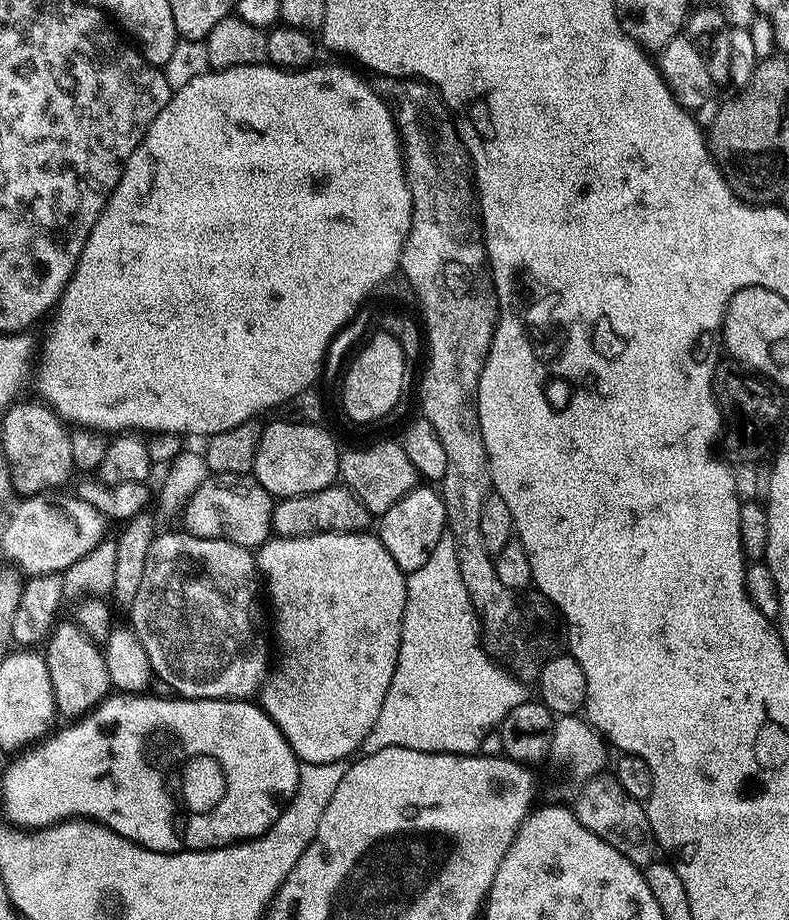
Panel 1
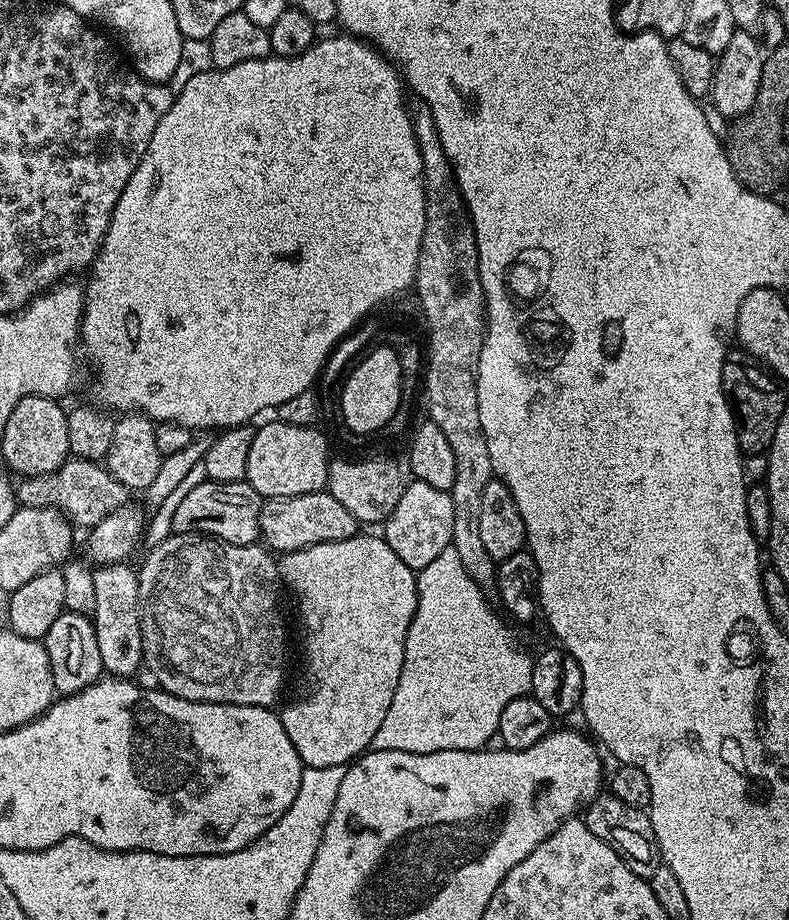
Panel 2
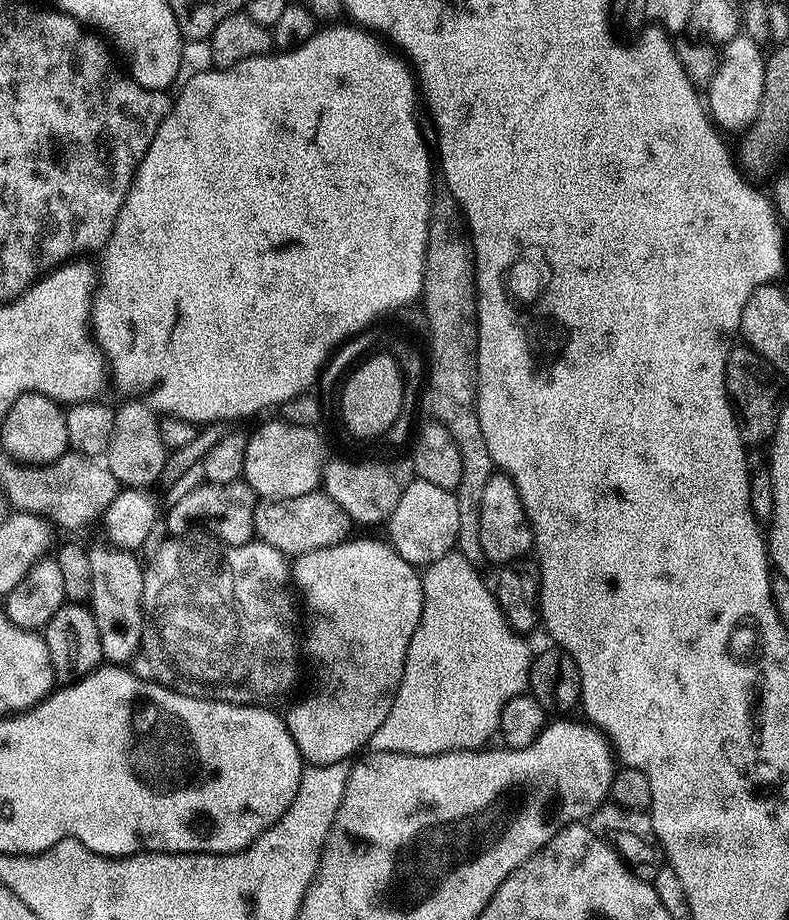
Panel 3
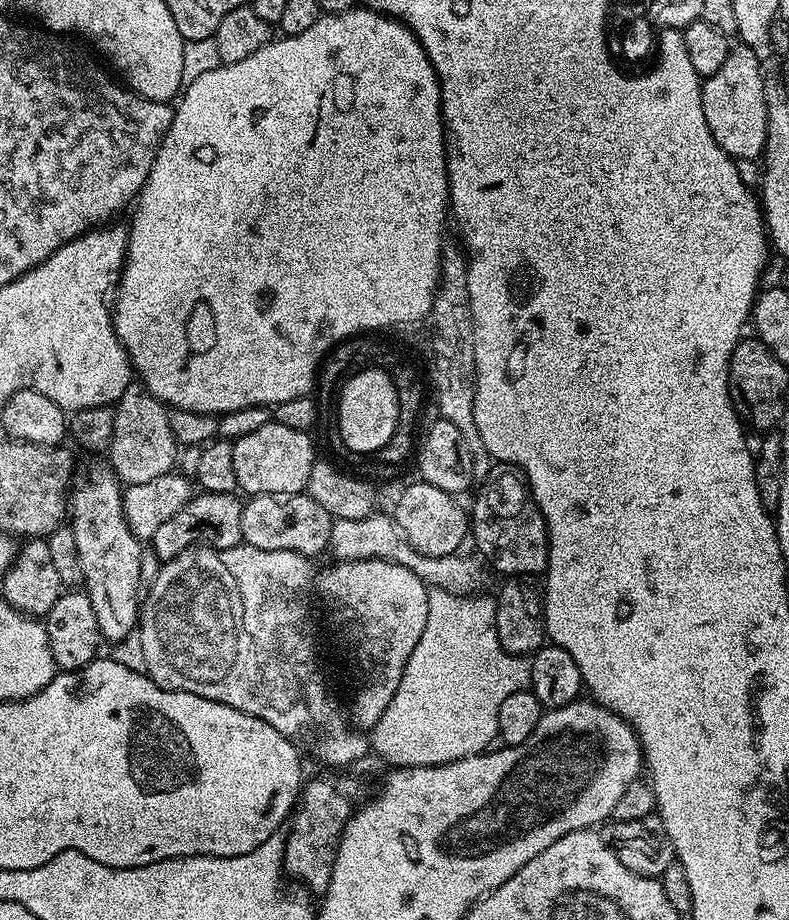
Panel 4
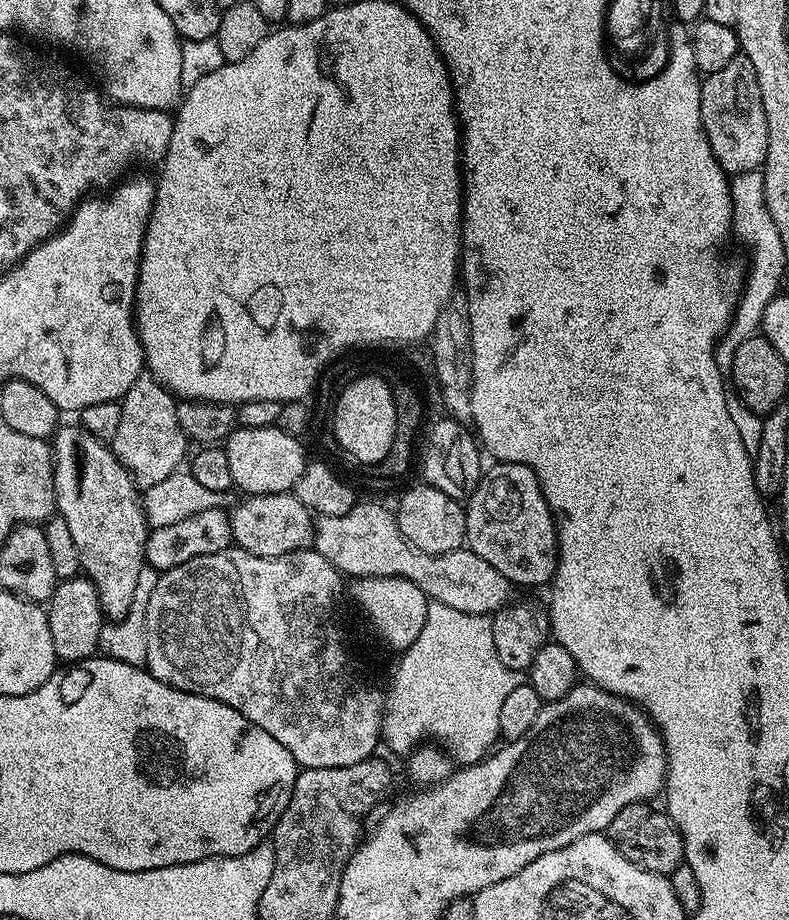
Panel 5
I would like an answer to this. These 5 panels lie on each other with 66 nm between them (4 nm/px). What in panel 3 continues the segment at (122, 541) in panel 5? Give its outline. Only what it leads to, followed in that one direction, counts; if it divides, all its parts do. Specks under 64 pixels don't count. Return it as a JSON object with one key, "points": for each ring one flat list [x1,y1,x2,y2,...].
{"points":[[103,543,88,548,92,579,90,607,94,622,98,622,104,660,112,666,124,666,141,651,144,639,144,568,131,551]]}

